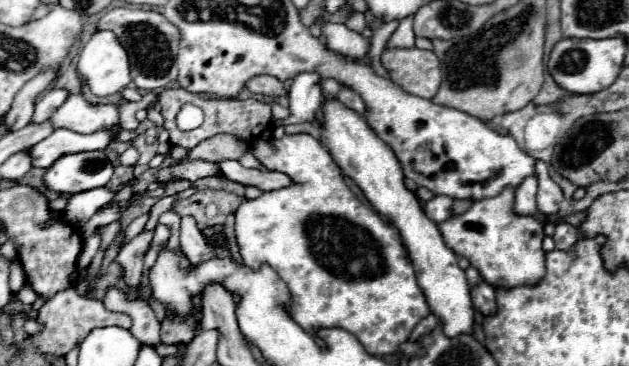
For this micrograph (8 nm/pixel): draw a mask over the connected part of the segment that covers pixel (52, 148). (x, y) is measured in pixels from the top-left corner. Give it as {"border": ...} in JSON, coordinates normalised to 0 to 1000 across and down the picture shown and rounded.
{"border":[[[89,352],[76,380],[48,402],[54,434],[51,445],[54,456],[79,456],[79,445],[86,445],[86,434],[95,434],[99,423],[162,413],[184,380],[184,363],[188,358],[181,352],[181,358],[149,358],[143,369],[124,369],[121,358],[111,352]]]}

